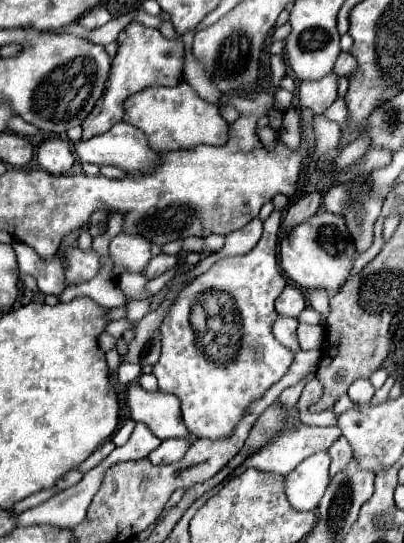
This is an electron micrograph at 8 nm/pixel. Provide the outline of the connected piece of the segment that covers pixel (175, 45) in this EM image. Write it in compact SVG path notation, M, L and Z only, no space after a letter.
M129 23L119 33L117 43L119 43L119 51L113 59L107 87L105 87L99 103L95 103L91 115L87 115L87 119L83 121L83 137L81 137L83 141L97 137L101 133L107 133L115 123L121 123L125 117L125 101L131 95L135 95L147 87L155 87L155 85L175 87L175 85L183 83L185 47L179 37L167 39L157 29L147 29L141 23Z

